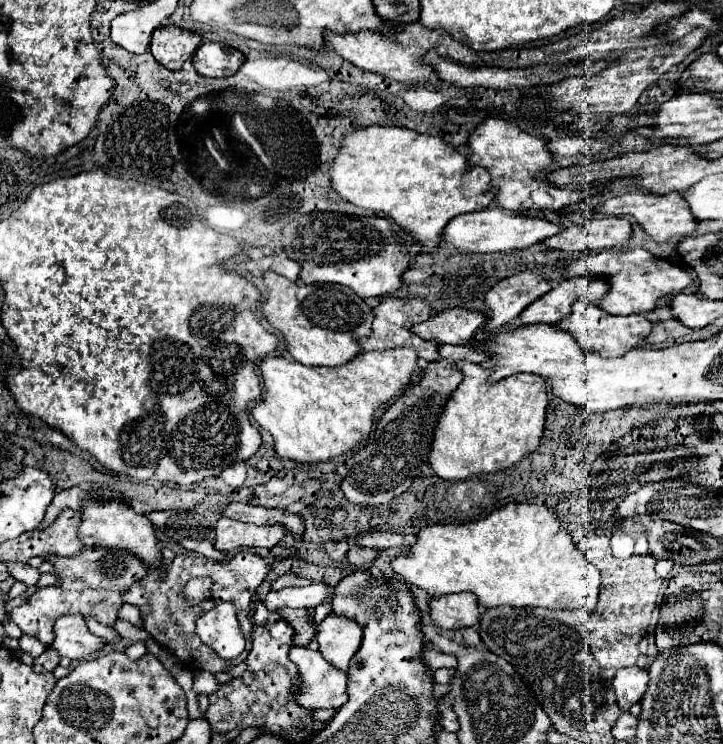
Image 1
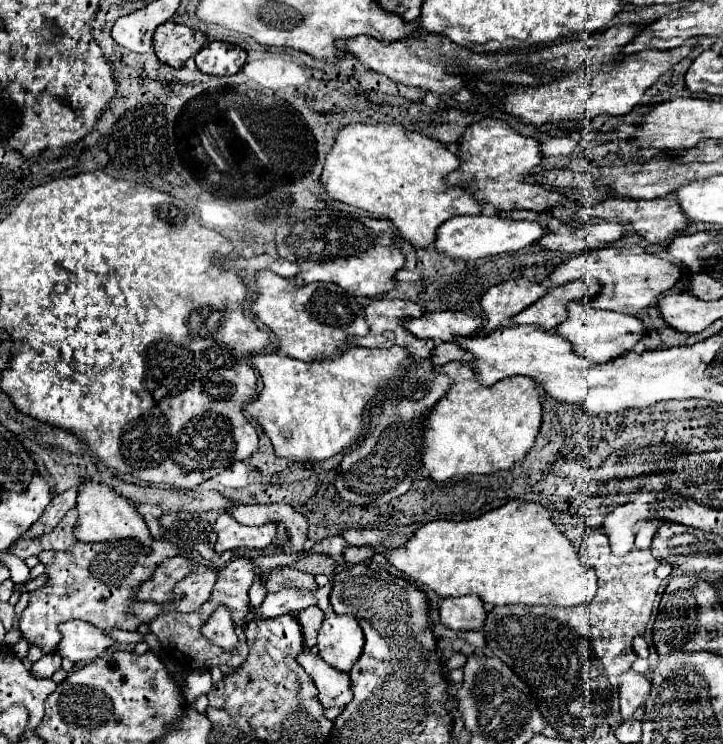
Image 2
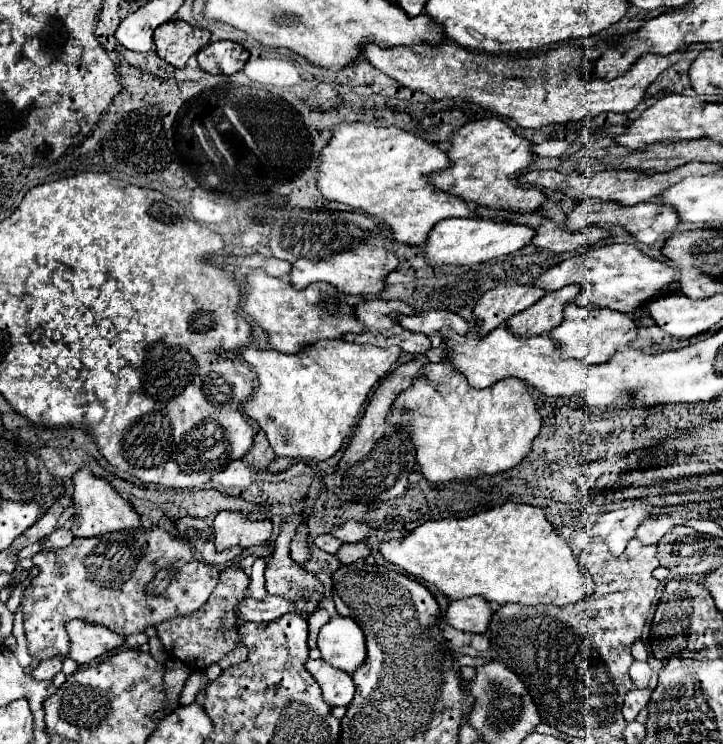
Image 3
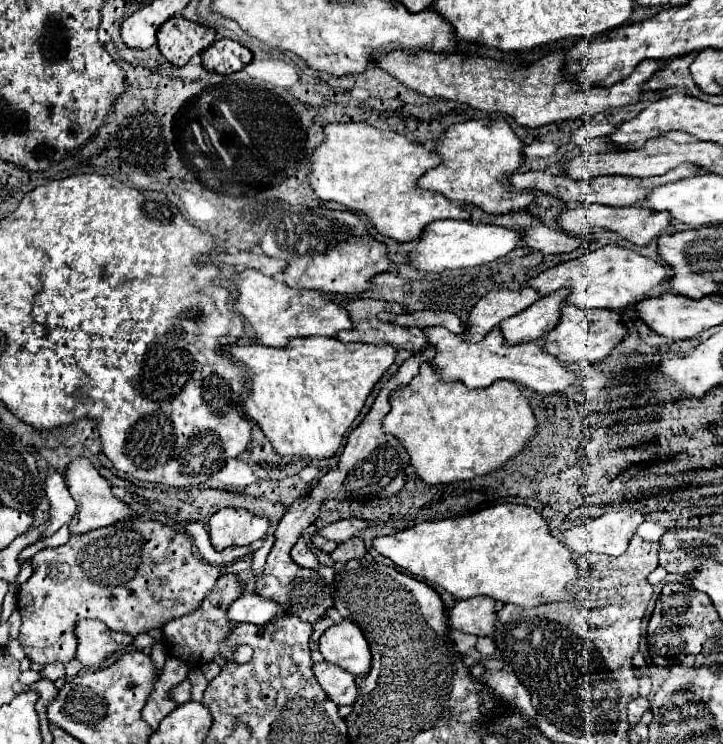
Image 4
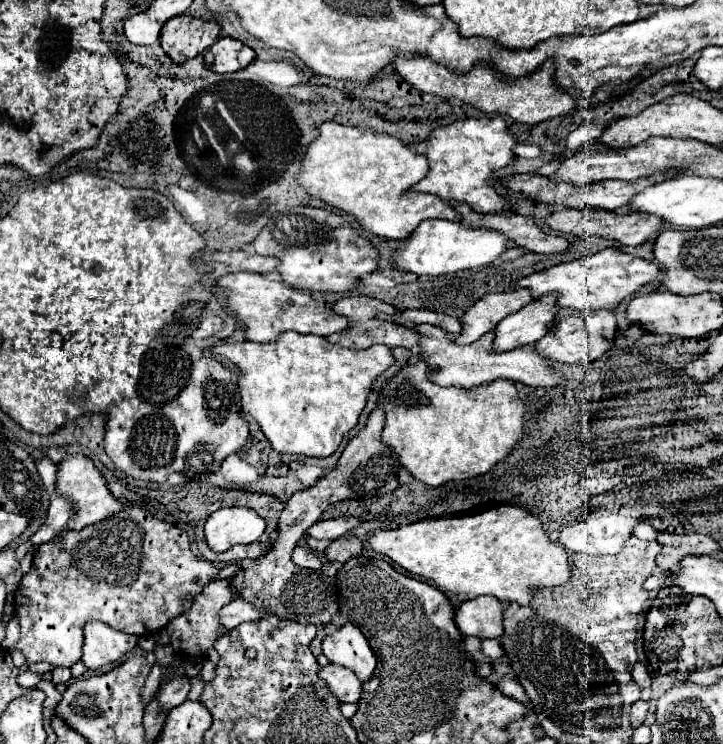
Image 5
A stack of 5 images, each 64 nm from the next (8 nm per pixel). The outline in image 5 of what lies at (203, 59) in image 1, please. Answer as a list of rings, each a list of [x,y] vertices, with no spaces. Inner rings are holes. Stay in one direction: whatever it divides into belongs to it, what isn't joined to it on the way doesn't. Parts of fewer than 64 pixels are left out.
[[[230,36],[220,38],[212,48],[206,50],[206,56],[204,56],[206,66],[218,74],[246,68],[254,58],[256,58],[256,52],[252,48],[244,46],[242,42]]]

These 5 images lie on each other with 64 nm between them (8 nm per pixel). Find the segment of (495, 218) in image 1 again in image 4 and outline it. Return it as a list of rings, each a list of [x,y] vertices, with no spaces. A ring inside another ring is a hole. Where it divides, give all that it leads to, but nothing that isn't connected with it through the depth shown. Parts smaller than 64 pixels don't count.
[[[434,220],[424,228],[420,242],[416,242],[410,264],[422,272],[442,272],[456,268],[472,268],[488,264],[500,256],[506,256],[510,250],[522,244],[522,236],[508,228],[498,228],[492,224],[472,224],[460,220]]]

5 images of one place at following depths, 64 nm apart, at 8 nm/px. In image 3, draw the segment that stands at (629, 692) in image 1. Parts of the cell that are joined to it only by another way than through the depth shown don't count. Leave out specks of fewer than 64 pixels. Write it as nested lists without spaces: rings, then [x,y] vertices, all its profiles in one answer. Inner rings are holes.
[[[640,688],[630,690],[630,692],[626,694],[626,700],[624,700],[624,710],[622,710],[624,718],[626,718],[628,722],[636,720],[638,712],[648,704],[648,700],[650,700],[650,690],[640,690]]]

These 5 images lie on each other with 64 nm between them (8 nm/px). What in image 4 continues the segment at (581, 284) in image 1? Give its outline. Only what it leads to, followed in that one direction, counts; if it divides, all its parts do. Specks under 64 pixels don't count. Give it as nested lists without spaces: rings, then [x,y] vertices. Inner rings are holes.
[[[556,290],[536,300],[536,304],[528,308],[528,312],[520,312],[520,316],[512,316],[512,320],[504,320],[504,324],[500,324],[504,342],[514,346],[546,336],[552,328],[556,328],[560,320],[560,308],[564,306],[566,296],[568,290]]]

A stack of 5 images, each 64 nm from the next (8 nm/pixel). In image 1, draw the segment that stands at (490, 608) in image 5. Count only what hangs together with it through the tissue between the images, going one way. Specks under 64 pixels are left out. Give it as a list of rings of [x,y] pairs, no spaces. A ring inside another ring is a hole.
[[[468,592],[438,596],[430,602],[430,608],[434,624],[444,630],[458,630],[480,622],[478,600]]]

